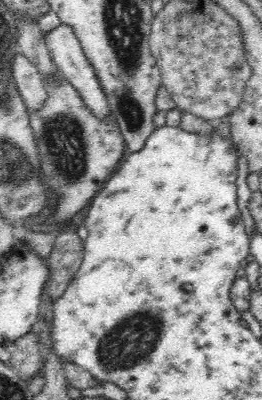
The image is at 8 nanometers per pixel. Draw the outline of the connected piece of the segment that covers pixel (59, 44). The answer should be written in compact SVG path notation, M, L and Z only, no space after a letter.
M59 24L44 32L44 44L51 53L52 61L63 75L70 80L82 93L86 104L100 117L111 115L103 89L94 73L94 68L83 53L81 44L72 28L66 24Z

